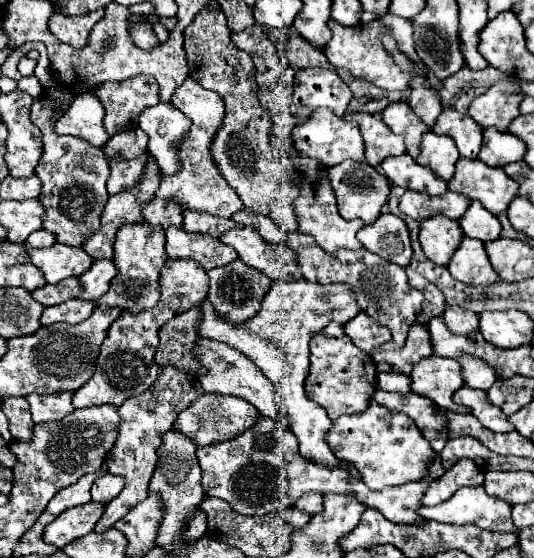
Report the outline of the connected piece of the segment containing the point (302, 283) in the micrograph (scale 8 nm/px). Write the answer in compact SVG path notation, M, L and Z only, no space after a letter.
M280 280L280 282L272 282L270 290L262 298L260 312L240 324L228 322L224 316L220 316L214 310L210 300L204 300L200 304L200 324L196 332L202 338L214 338L226 342L238 348L242 354L246 354L264 372L264 376L268 376L276 384L278 404L286 414L292 432L298 438L300 454L312 464L338 468L340 460L334 456L334 452L326 442L326 434L330 432L332 422L326 416L326 410L310 402L304 394L304 378L308 376L308 342L314 330L320 330L332 320L346 324L358 312L360 306L356 304L356 296L346 284L322 286L318 282L314 284L306 280L298 280L298 282Z

